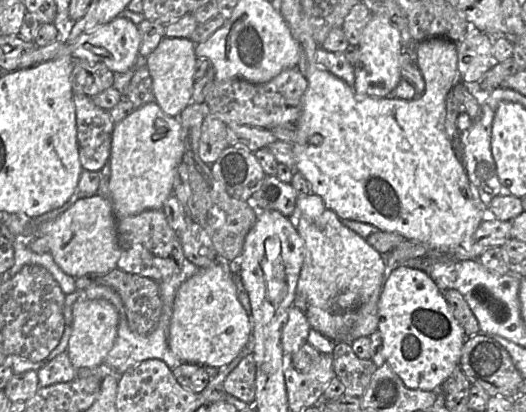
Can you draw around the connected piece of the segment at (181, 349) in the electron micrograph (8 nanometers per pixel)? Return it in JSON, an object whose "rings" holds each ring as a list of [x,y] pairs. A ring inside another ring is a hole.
{"rings":[[[216,261],[184,281],[178,288],[169,326],[168,345],[182,362],[220,367],[229,364],[247,345],[250,321],[237,297],[226,261]]]}

